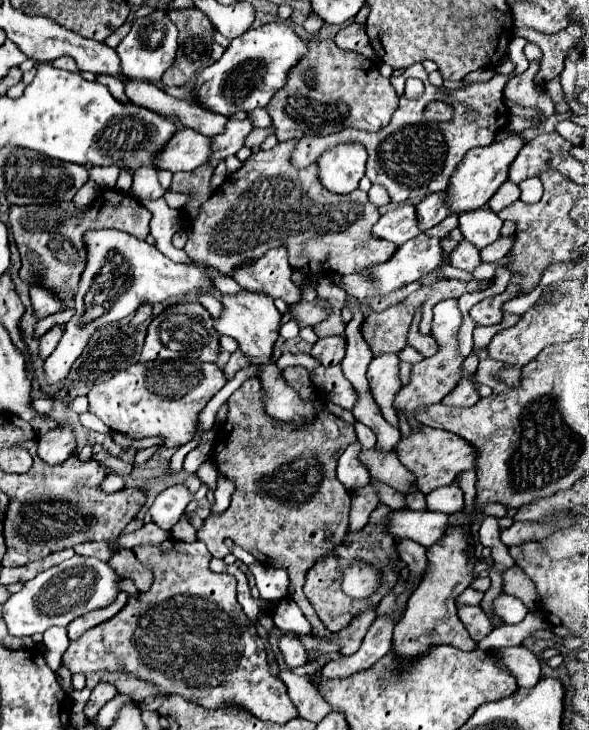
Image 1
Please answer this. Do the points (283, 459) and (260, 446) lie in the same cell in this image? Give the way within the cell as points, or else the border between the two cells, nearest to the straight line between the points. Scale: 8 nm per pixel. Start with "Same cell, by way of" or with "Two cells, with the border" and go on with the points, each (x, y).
Same cell, by way of (272, 453)

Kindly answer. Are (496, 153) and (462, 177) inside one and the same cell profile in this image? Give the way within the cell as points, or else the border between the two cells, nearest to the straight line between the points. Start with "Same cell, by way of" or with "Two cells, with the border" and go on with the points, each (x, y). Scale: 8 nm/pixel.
Same cell, by way of (478, 163)

